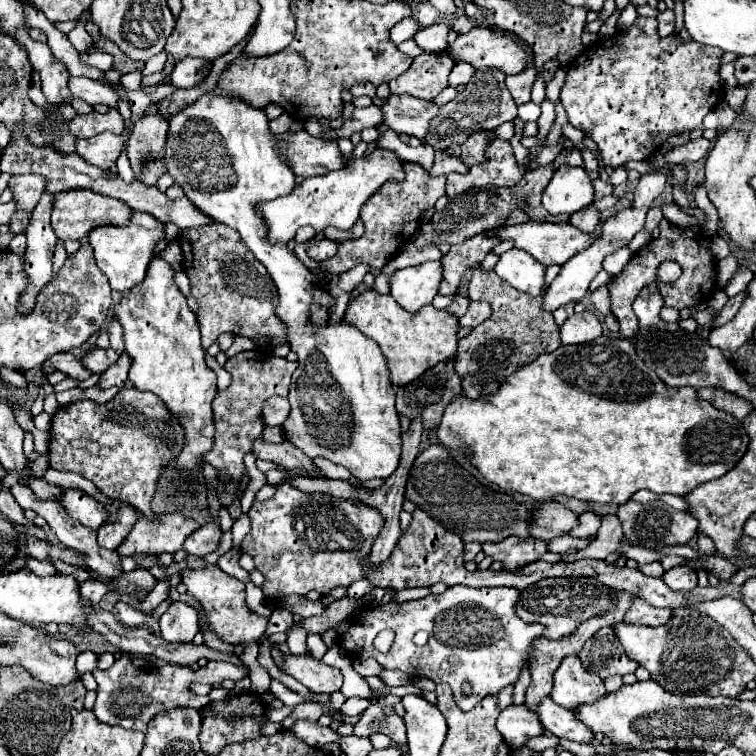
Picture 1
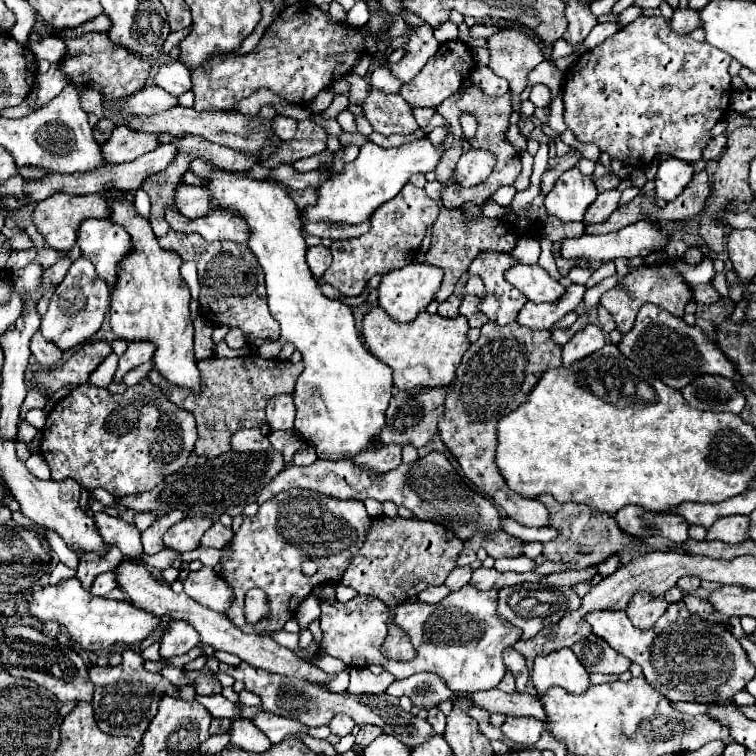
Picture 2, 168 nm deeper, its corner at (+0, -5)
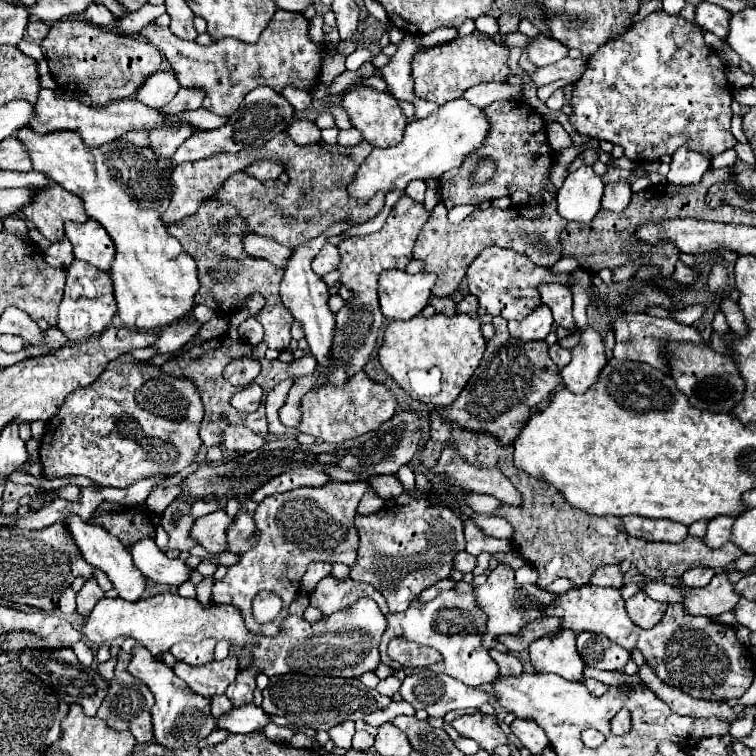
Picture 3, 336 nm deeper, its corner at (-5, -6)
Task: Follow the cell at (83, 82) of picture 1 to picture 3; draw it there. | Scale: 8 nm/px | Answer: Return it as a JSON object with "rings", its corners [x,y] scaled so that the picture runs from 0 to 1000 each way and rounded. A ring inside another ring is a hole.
{"rings":[[[241,115],[233,128],[214,144],[214,149],[238,149],[249,144],[265,144],[265,136],[270,131],[270,120],[254,120]]]}

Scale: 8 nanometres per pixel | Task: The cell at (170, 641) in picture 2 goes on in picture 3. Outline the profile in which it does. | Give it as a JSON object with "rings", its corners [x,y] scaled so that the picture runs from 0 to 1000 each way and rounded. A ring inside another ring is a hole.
{"rings":[[[270,845],[267,851],[235,851],[225,858],[225,864],[235,874],[262,882],[283,874],[283,856],[286,856],[286,845]]]}

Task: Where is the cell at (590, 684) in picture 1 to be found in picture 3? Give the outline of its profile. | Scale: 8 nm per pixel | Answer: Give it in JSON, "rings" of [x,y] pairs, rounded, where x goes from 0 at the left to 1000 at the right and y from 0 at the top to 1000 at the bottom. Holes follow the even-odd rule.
{"rings":[[[741,832],[733,840],[709,845],[698,864],[712,890],[733,890],[754,901],[770,896],[772,877],[762,861],[762,837],[757,832]]]}

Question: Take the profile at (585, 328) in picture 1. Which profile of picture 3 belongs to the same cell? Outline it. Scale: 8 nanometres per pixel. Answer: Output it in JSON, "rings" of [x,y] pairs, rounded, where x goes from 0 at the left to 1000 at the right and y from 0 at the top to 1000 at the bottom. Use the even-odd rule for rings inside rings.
{"rings":[[[772,433],[765,456],[757,462],[757,478],[741,491],[746,512],[757,520],[772,520],[783,512],[804,480],[796,446],[783,433]]]}

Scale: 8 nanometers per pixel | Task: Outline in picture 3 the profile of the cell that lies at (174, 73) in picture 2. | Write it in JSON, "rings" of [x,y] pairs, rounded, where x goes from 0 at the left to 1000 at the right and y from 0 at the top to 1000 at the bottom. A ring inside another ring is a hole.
{"rings":[[[209,94],[206,99],[198,99],[198,104],[190,107],[190,115],[180,123],[180,131],[190,136],[193,142],[209,144],[217,142],[238,118],[238,110],[230,102],[230,94]]]}

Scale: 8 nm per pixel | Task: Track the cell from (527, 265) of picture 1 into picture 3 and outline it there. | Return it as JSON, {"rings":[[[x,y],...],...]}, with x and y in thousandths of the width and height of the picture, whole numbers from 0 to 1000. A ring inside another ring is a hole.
{"rings":[[[717,377],[714,390],[717,390],[717,401],[728,406],[733,425],[741,433],[751,435],[757,443],[765,435],[757,419],[757,385],[746,377]]]}

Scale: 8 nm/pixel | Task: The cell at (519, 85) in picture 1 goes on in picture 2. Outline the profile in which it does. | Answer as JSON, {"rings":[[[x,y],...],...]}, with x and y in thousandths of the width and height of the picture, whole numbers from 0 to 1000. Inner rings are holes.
{"rings":[[[705,111],[702,114],[702,127],[700,127],[700,132],[708,138],[708,140],[724,140],[726,138],[726,132],[729,132],[729,122],[726,122],[726,116],[724,114],[718,114],[718,111]]]}

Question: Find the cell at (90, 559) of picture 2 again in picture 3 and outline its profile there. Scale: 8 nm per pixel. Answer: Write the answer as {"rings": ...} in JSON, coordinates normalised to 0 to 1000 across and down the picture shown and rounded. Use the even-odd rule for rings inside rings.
{"rings":[[[119,766],[111,776],[108,776],[108,782],[103,784],[103,790],[101,790],[101,798],[103,798],[103,811],[111,816],[111,813],[116,813],[116,808],[122,808],[122,803],[132,795],[132,790],[138,790],[138,782],[130,776],[130,771],[124,769],[124,766]]]}

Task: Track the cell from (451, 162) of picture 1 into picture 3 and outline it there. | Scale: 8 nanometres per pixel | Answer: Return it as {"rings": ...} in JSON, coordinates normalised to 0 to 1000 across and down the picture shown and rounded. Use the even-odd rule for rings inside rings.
{"rings":[[[735,266],[730,269],[712,269],[712,271],[688,271],[688,274],[675,274],[675,276],[653,276],[646,274],[640,279],[624,279],[614,295],[608,298],[598,298],[590,290],[590,274],[587,269],[579,269],[566,292],[561,295],[550,324],[548,324],[548,343],[563,345],[563,358],[574,361],[577,377],[571,380],[571,388],[579,393],[593,393],[595,388],[601,388],[608,377],[608,372],[616,364],[619,351],[635,337],[635,332],[640,327],[648,324],[659,324],[659,327],[669,327],[669,329],[680,329],[693,335],[696,340],[701,340],[709,351],[720,351],[720,353],[730,353],[738,343],[741,343],[741,324],[738,324],[738,313],[746,306],[749,292],[738,284],[735,279]],[[706,319],[720,319],[725,324],[725,332],[714,335],[706,329]]]}

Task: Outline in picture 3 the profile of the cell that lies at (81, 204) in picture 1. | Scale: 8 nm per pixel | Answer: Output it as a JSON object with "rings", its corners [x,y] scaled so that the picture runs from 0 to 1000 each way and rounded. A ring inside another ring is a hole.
{"rings":[[[63,245],[48,253],[48,263],[26,276],[37,292],[66,319],[77,321],[85,313],[87,292],[114,292],[108,263],[79,245]]]}

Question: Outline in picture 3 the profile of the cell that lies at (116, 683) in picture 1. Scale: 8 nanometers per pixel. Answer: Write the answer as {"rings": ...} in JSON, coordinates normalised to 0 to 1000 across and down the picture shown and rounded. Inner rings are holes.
{"rings":[[[161,861],[153,866],[153,882],[151,882],[151,898],[146,901],[146,911],[143,911],[143,922],[138,925],[130,948],[138,951],[148,964],[161,967],[169,964],[175,967],[175,972],[180,975],[183,983],[196,983],[201,980],[201,954],[198,954],[198,938],[204,933],[204,919],[201,914],[183,901],[180,896],[175,896],[169,890],[169,866],[161,866]]]}

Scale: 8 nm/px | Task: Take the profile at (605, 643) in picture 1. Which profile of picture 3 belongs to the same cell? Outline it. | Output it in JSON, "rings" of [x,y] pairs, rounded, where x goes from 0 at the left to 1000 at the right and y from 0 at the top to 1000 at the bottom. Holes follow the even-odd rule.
{"rings":[[[780,835],[762,837],[762,858],[772,880],[796,888],[817,888],[833,872],[833,864],[825,861],[820,853],[810,851],[799,840],[788,840]]]}

